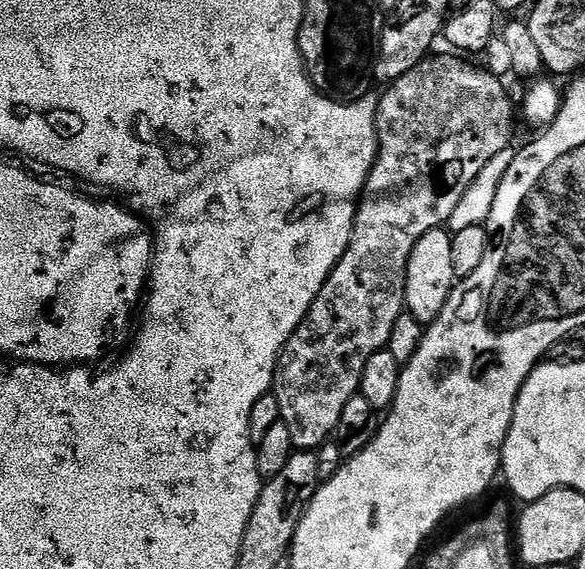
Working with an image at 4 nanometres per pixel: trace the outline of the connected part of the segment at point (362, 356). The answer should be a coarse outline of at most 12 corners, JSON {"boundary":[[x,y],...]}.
{"boundary":[[433,55],[379,97],[346,254],[276,363],[294,449],[333,439],[518,112]]}

